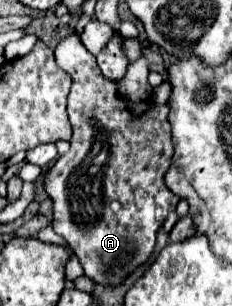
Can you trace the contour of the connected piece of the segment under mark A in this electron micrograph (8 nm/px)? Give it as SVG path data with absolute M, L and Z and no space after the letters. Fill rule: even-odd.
M75 31L65 37L53 53L57 65L73 79L67 105L69 121L73 125L71 149L55 161L45 177L45 189L55 203L53 229L71 245L89 279L101 285L119 285L131 271L151 257L159 227L179 203L179 197L169 191L163 181L173 155L171 125L167 121L169 105L157 105L153 99L135 103L121 97L117 91L119 83L101 75L95 55L85 51L85 45Z

